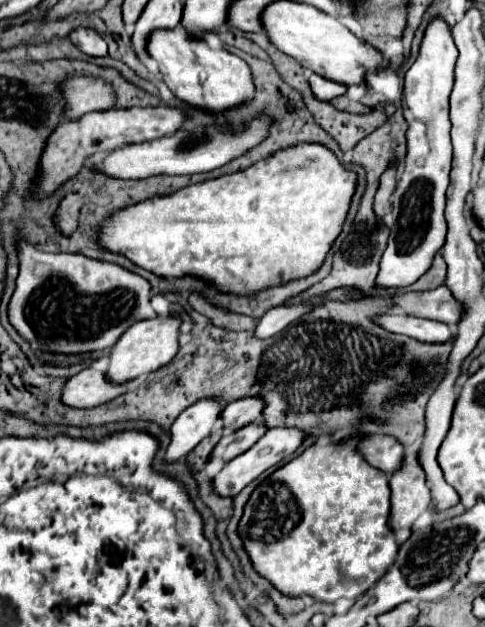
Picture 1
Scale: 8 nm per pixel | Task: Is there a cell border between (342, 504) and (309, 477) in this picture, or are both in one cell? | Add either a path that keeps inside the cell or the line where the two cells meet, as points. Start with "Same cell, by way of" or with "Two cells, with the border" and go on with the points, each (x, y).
Same cell, by way of (323, 491)

